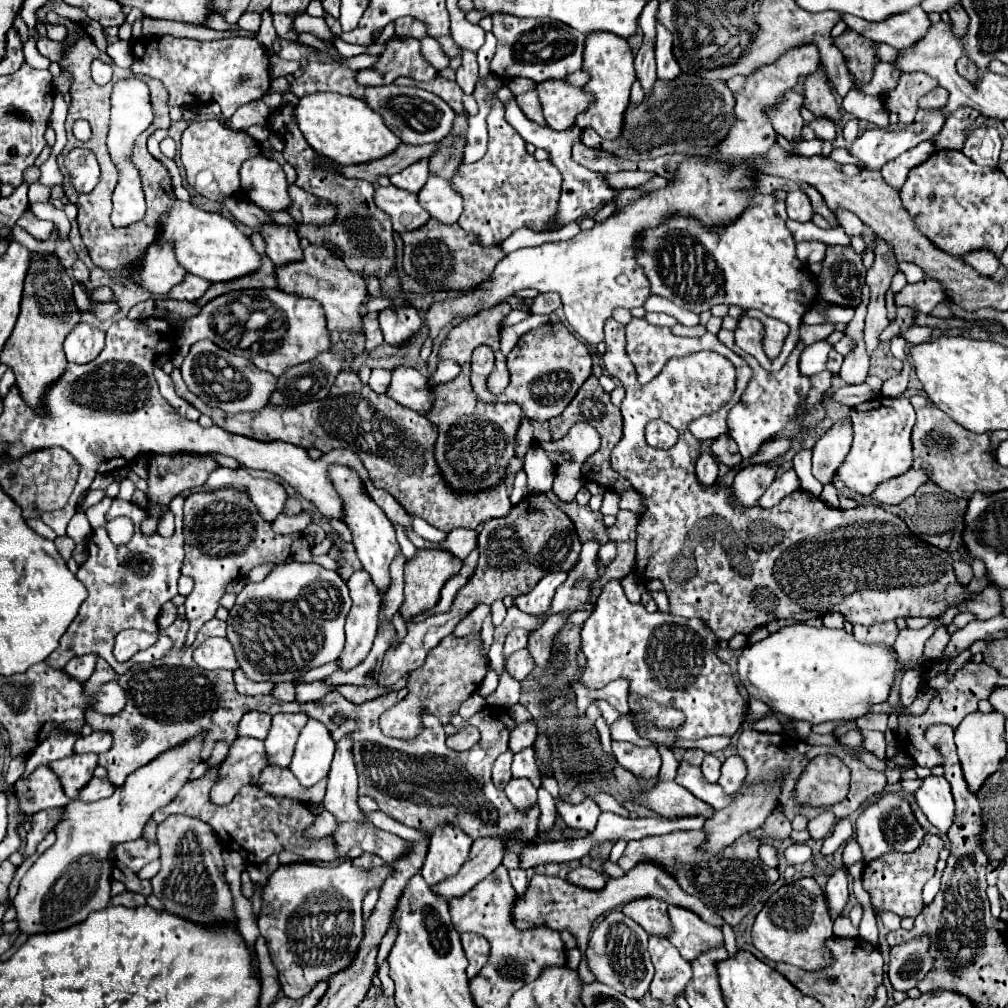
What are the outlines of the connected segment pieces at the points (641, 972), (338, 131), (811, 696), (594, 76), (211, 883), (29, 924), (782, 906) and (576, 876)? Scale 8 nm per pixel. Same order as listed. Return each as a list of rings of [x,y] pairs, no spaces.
[[[610,911],[594,929],[588,943],[586,959],[590,971],[598,981],[614,987],[616,991],[628,997],[640,999],[648,991],[650,981],[654,977],[654,967],[646,947],[648,947],[648,933],[636,921],[628,919],[622,911]]]
[[[312,93],[300,99],[296,117],[298,127],[310,147],[340,165],[356,165],[380,159],[396,151],[396,147],[400,145],[400,137],[386,127],[384,119],[380,119],[380,115],[372,111],[372,107],[366,107],[364,99],[340,93]]]
[[[794,623],[770,633],[758,643],[750,643],[738,657],[738,677],[748,697],[764,701],[772,711],[786,715],[794,721],[808,721],[812,725],[836,719],[858,719],[870,705],[884,703],[888,699],[894,671],[898,669],[898,657],[884,645],[862,645],[844,629],[810,627],[806,623]]]
[[[600,31],[600,35],[586,35],[582,69],[590,73],[590,81],[584,85],[584,91],[596,95],[596,103],[576,117],[576,125],[582,129],[592,127],[604,139],[616,139],[620,135],[624,109],[630,101],[630,87],[636,79],[634,53],[628,39],[620,39],[620,35],[612,35],[610,31]]]
[[[168,815],[158,823],[158,845],[160,845],[160,871],[150,879],[154,895],[162,899],[164,907],[184,919],[200,925],[230,921],[236,923],[232,911],[232,895],[224,879],[222,845],[206,823],[184,815]]]
[[[200,731],[182,745],[160,753],[152,763],[132,773],[122,787],[108,799],[84,803],[70,801],[62,821],[56,825],[56,843],[44,851],[20,881],[18,895],[12,905],[16,909],[18,929],[26,935],[52,933],[84,921],[92,911],[104,909],[110,903],[112,867],[108,861],[110,845],[134,841],[142,837],[142,829],[152,813],[168,805],[176,793],[188,783],[192,769],[202,761],[202,745],[208,731]]]
[[[810,877],[780,887],[758,913],[752,927],[752,943],[770,961],[782,961],[800,969],[816,969],[830,965],[830,953],[824,945],[832,937],[832,919],[824,905],[824,893]]]
[[[578,867],[574,871],[568,873],[568,881],[582,888],[589,890],[600,890],[606,885],[605,878],[602,873],[598,873],[590,867]]]

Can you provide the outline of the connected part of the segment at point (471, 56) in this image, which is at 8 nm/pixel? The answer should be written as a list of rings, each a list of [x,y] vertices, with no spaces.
[[[462,51],[462,65],[456,71],[456,83],[462,87],[466,95],[474,91],[476,79],[478,79],[478,63],[476,63],[476,53],[474,51]]]

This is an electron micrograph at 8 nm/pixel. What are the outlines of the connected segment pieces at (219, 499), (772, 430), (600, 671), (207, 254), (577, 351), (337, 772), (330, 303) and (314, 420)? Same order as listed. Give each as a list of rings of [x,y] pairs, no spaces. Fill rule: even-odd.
[[[236,487],[216,489],[216,491],[198,491],[190,493],[184,501],[184,563],[182,575],[194,579],[194,589],[186,597],[186,617],[190,621],[190,629],[184,641],[184,647],[192,645],[198,629],[216,615],[218,599],[224,595],[224,585],[234,581],[236,577],[244,577],[252,567],[262,563],[286,561],[290,557],[290,545],[302,537],[302,533],[292,535],[276,535],[272,531],[272,523],[264,521],[256,511],[252,499],[248,499],[246,491]]]
[[[720,329],[718,333],[718,339],[732,351],[736,351],[742,359],[746,359],[746,363],[754,369],[754,375],[748,383],[748,389],[744,391],[740,403],[736,403],[732,407],[732,411],[728,413],[728,431],[730,435],[734,437],[734,441],[738,443],[738,449],[740,449],[740,455],[742,459],[752,459],[766,441],[770,441],[780,429],[784,429],[788,425],[788,421],[794,421],[806,407],[806,397],[808,397],[808,391],[812,389],[812,383],[810,383],[810,377],[800,373],[798,369],[798,359],[800,359],[800,353],[804,351],[804,343],[802,339],[798,339],[794,351],[790,353],[788,361],[784,363],[784,367],[776,373],[768,373],[752,355],[744,353],[736,341],[734,341],[734,331],[728,331],[728,329]]]
[[[612,579],[606,583],[602,589],[596,609],[588,617],[588,621],[582,625],[582,651],[586,655],[588,667],[580,675],[578,683],[584,685],[586,689],[602,689],[606,683],[614,679],[626,679],[628,685],[628,705],[630,711],[640,719],[638,721],[638,735],[656,743],[662,743],[670,749],[678,747],[678,741],[696,741],[708,735],[724,735],[724,737],[734,737],[738,727],[742,725],[742,719],[746,715],[746,701],[738,693],[738,687],[732,679],[730,667],[722,663],[716,655],[716,645],[718,639],[712,633],[712,629],[702,621],[702,619],[684,619],[684,617],[674,617],[670,613],[662,611],[646,611],[642,603],[630,603],[624,595],[624,589],[618,579]],[[642,699],[654,701],[664,707],[674,707],[684,713],[684,723],[676,729],[668,727],[656,727],[652,721],[646,721],[646,713],[642,711]]]
[[[172,201],[172,207],[164,215],[160,215],[158,237],[168,239],[174,245],[174,255],[188,273],[212,283],[232,281],[236,277],[254,273],[260,267],[260,253],[254,251],[250,239],[242,231],[238,231],[238,227],[230,219],[218,213],[202,211],[190,201]]]
[[[546,323],[520,337],[508,355],[508,371],[510,385],[502,395],[496,397],[500,401],[518,403],[532,421],[546,421],[560,415],[574,399],[582,383],[592,375],[592,357],[588,347],[562,323]]]
[[[344,735],[338,743],[336,743],[336,753],[330,765],[330,773],[328,773],[328,787],[326,787],[326,797],[324,797],[324,807],[336,815],[340,827],[332,833],[336,845],[338,845],[338,855],[346,855],[352,847],[362,847],[368,853],[376,853],[378,857],[382,857],[386,863],[394,863],[396,859],[402,859],[408,853],[408,847],[412,845],[410,841],[396,837],[394,833],[382,831],[378,827],[374,827],[370,821],[366,821],[360,815],[360,809],[356,805],[356,789],[358,789],[358,777],[356,777],[356,765],[352,759],[352,737]]]
[[[310,245],[304,249],[304,259],[296,263],[284,263],[284,267],[276,267],[276,281],[278,289],[294,293],[294,295],[304,295],[310,299],[316,299],[324,313],[326,313],[326,327],[330,331],[358,331],[362,327],[362,305],[368,299],[366,293],[366,283],[362,277],[350,273],[344,263],[332,255],[326,247]]]
[[[172,369],[170,377],[174,381],[178,397],[186,399],[200,413],[208,415],[214,425],[230,433],[248,435],[260,441],[282,439],[300,447],[316,447],[322,453],[328,453],[336,447],[350,447],[352,451],[360,453],[376,487],[386,489],[408,513],[426,519],[440,531],[450,533],[454,527],[476,529],[480,521],[486,521],[490,517],[504,517],[512,507],[504,483],[476,495],[458,495],[450,491],[434,461],[434,441],[438,427],[424,415],[408,411],[408,407],[400,407],[400,403],[388,395],[374,393],[368,385],[362,385],[352,369],[344,369],[338,375],[328,397],[322,401],[302,403],[296,407],[266,405],[260,411],[250,413],[226,413],[212,409],[186,389],[180,369]]]

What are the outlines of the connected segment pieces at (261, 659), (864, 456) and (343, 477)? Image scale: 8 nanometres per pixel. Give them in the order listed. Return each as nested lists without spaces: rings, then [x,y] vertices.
[[[286,561],[282,565],[276,565],[268,577],[260,583],[248,583],[236,597],[236,605],[230,609],[230,615],[226,619],[226,639],[232,643],[236,651],[236,661],[244,675],[252,681],[298,681],[302,673],[320,667],[328,661],[334,661],[340,657],[340,651],[344,649],[344,623],[350,611],[350,595],[346,581],[340,579],[336,571],[324,569],[318,563],[298,563],[298,561]]]
[[[874,397],[858,407],[854,407],[850,411],[850,417],[852,417],[852,423],[854,423],[854,445],[852,445],[852,451],[848,455],[848,461],[844,461],[836,473],[834,473],[834,479],[842,481],[846,487],[850,487],[852,491],[860,493],[860,495],[870,495],[874,491],[874,487],[890,477],[898,477],[902,473],[906,473],[910,467],[912,467],[912,441],[910,441],[910,431],[912,431],[912,425],[914,425],[914,407],[910,403],[910,399],[906,397],[896,397],[896,399],[890,399],[890,397]]]
[[[332,463],[332,467],[328,467],[328,475],[330,475],[330,481],[336,487],[340,499],[342,499],[342,507],[344,507],[344,519],[342,521],[352,531],[352,543],[356,547],[358,559],[360,559],[362,567],[370,573],[378,591],[386,591],[390,587],[388,567],[390,567],[392,559],[396,557],[396,553],[400,551],[400,545],[398,545],[396,535],[394,535],[394,527],[388,521],[388,517],[384,515],[384,511],[380,511],[380,507],[376,507],[374,499],[368,497],[368,493],[364,491],[362,479],[358,477],[356,471],[352,471],[352,467]]]

